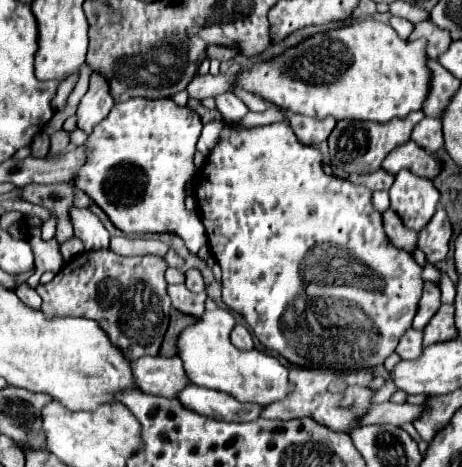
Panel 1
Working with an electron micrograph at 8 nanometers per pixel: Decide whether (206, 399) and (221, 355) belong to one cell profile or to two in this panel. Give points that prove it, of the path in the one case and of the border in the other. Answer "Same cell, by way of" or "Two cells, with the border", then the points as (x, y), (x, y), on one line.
Two cells, with the border (191, 383), (212, 390), (221, 390), (222, 392), (229, 392), (229, 395), (235, 396), (238, 400), (240, 400), (241, 403), (256, 403), (266, 405)

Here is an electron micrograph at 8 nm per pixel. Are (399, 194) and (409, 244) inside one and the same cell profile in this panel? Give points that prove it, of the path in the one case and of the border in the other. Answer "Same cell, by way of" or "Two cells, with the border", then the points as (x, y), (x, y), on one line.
Two cells, with the border (390, 208), (394, 212), (396, 212), (398, 216), (400, 216), (406, 228), (409, 228), (410, 230), (419, 233)

